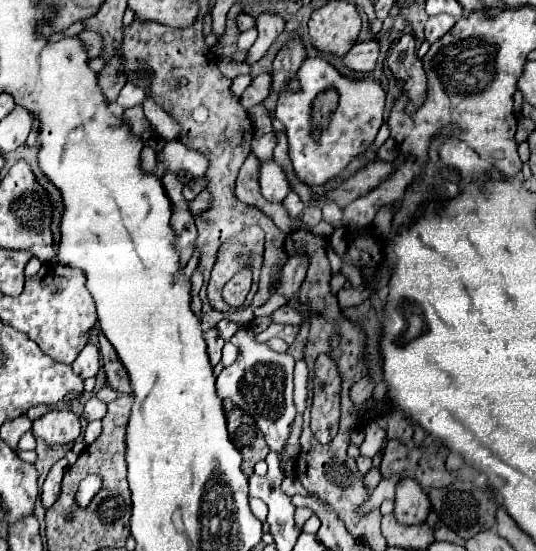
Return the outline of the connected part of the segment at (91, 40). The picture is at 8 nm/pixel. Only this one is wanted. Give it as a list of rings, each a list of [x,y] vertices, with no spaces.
[[[85,30],[81,36],[83,36],[83,40],[89,46],[89,56],[91,58],[97,58],[101,54],[101,50],[103,50],[103,38],[101,38],[101,34],[91,32],[91,30]]]

